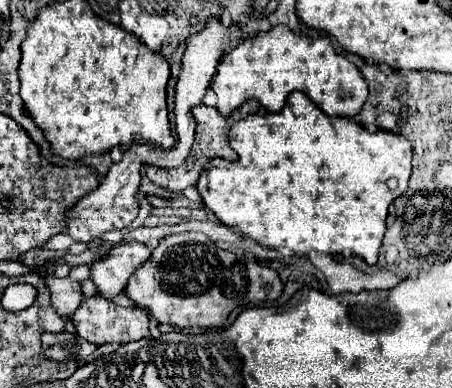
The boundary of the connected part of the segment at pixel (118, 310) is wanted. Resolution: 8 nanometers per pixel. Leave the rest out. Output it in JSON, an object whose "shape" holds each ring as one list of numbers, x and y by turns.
{"shape":[[93,296,81,302,77,312,71,316,77,336,85,338,87,342,93,342,97,346,101,344,127,344,131,340,149,338,149,316,143,308,123,308,113,304,111,300,101,300,101,296]]}

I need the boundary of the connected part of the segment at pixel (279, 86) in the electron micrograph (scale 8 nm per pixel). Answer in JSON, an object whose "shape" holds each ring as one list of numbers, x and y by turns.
{"shape":[[283,24,273,26,271,30,261,32,251,40,243,40,233,52,225,54,217,68,217,74,211,80,211,90,217,94,217,110,223,116,229,116,235,108,239,108,247,100,259,100,259,104,267,112,279,112,285,106,289,92,295,90,307,94,327,116,341,116,341,118,353,118,367,100,367,84,361,72,345,56,333,50,329,38,299,38,289,28,283,28]]}

